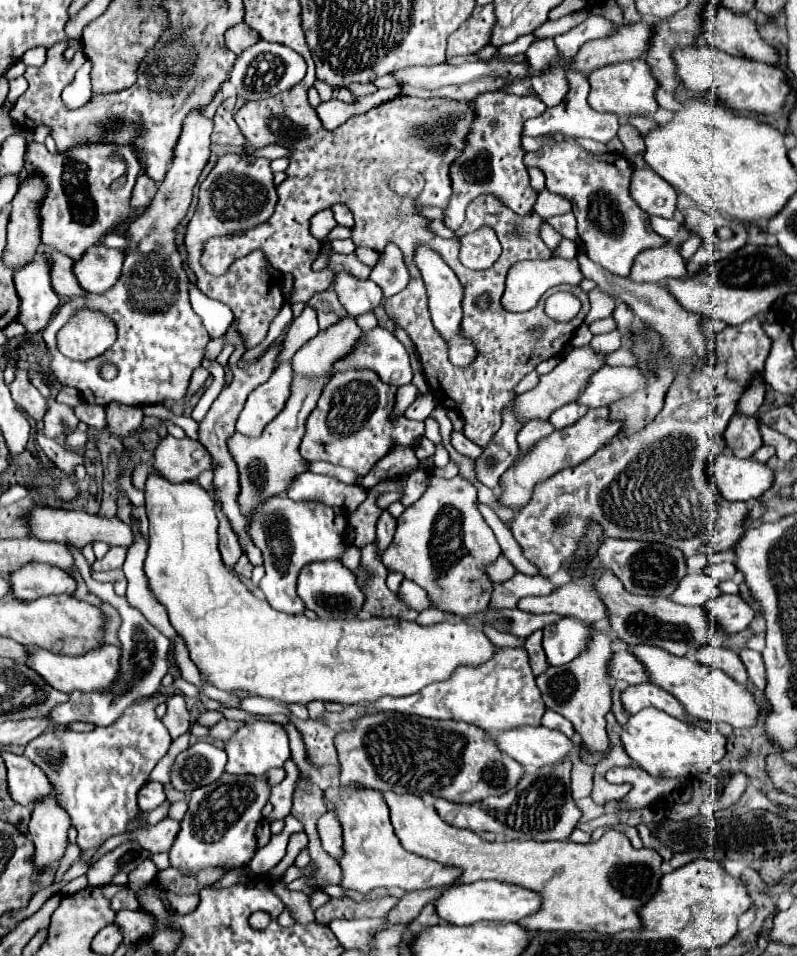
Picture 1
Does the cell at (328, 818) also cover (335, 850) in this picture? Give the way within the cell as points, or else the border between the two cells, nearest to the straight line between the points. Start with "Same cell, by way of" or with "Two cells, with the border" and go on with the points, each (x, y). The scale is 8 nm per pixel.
Same cell, by way of (331, 834)

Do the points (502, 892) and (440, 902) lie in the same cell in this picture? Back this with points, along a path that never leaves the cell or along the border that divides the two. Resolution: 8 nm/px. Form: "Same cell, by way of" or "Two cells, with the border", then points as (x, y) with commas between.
Same cell, by way of (471, 904)

